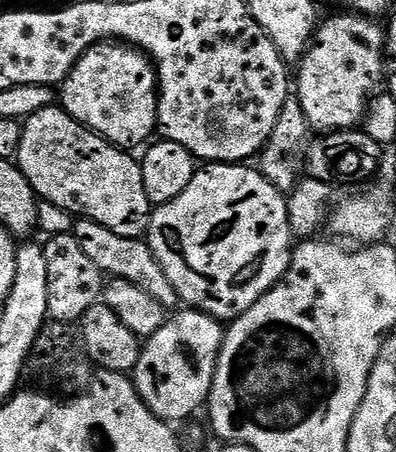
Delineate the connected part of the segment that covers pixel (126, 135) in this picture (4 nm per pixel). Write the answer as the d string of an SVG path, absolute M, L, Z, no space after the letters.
M119 42L96 44L78 61L72 72L64 79L58 92L58 100L65 112L72 115L85 128L91 128L99 136L103 136L109 144L125 150L131 144L147 145L156 132L156 102L158 89L156 86L156 70L151 60L143 52Z

